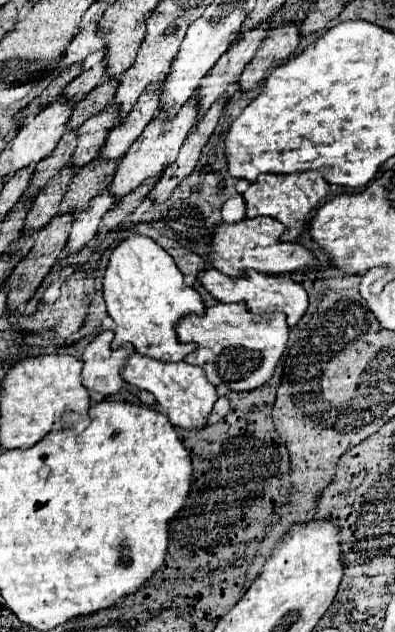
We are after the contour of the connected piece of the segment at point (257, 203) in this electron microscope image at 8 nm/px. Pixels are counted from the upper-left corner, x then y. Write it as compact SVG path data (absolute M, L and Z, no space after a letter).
M308 170L300 174L260 174L258 180L252 182L242 196L246 200L246 218L272 216L280 220L286 226L282 240L292 242L304 230L304 220L308 214L326 198L326 194L328 182L324 182L324 176L320 176L316 170Z

